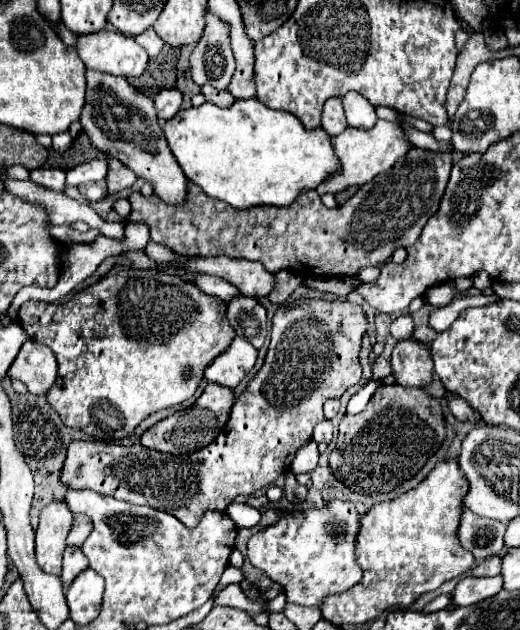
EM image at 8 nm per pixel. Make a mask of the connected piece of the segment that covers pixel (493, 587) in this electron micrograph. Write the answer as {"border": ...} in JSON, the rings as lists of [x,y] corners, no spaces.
{"border":[[[466,576],[462,578],[454,592],[452,592],[452,606],[472,606],[476,602],[482,602],[484,598],[490,598],[502,590],[502,578],[474,578]]]}

